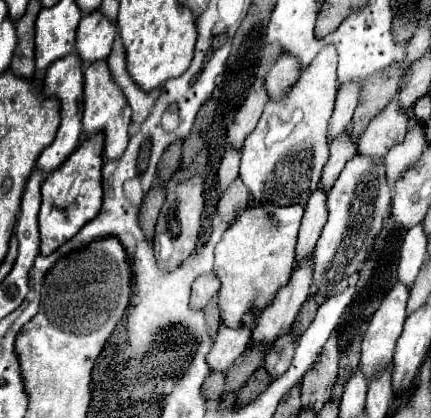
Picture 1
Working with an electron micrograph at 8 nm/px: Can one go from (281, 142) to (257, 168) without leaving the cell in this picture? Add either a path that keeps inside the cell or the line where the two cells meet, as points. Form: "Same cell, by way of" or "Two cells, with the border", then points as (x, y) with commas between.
Same cell, by way of (271, 158)

